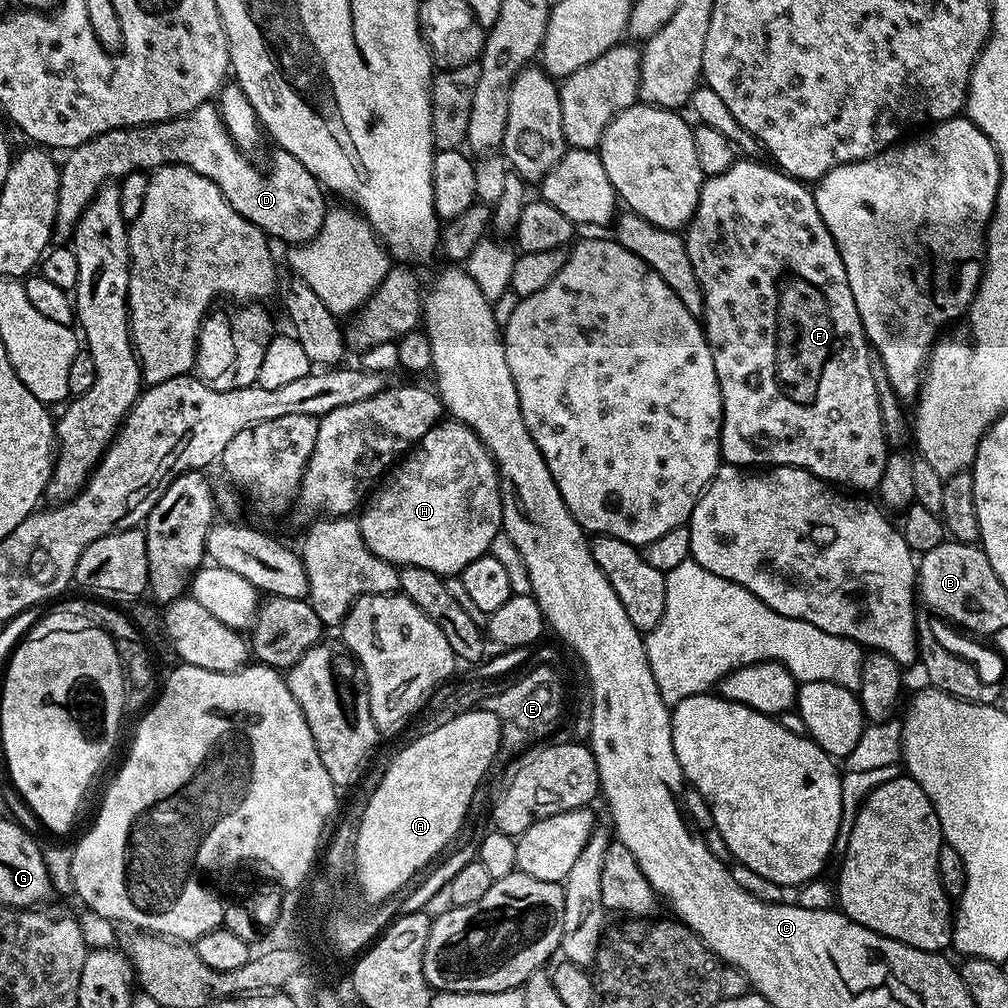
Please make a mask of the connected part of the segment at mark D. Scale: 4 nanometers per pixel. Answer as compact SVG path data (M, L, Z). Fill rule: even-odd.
M212 102L191 108L188 112L175 116L173 120L160 120L157 124L140 124L136 128L115 128L109 132L103 132L82 142L77 148L71 149L65 155L68 157L60 164L55 239L64 242L71 237L78 218L86 210L94 194L104 185L119 182L132 172L155 170L167 164L181 164L202 174L202 178L210 178L210 182L214 182L214 186L222 190L226 202L230 202L230 206L234 206L234 210L238 210L242 218L258 226L265 234L271 234L273 237L276 235L282 243L288 244L287 246L305 244L318 234L318 230L322 230L324 215L330 210L330 204L324 201L325 189L314 178L314 174L310 174L310 170L306 170L306 166L302 166L298 158L294 158L294 154L281 148L276 148L273 153L268 169L265 172L259 172L248 161L251 159L228 137L228 131L220 117L219 107Z

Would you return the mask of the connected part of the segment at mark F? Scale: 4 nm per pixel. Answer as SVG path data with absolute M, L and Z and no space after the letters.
M756 158L737 159L736 163L730 166L730 170L726 170L717 176L709 176L705 179L704 185L702 186L702 194L698 198L698 206L694 210L691 220L688 221L682 232L684 245L686 246L686 254L690 254L690 266L694 266L694 274L698 274L698 282L702 286L702 294L704 295L702 327L704 329L704 336L708 340L708 345L710 346L710 354L714 358L714 374L718 378L720 397L722 398L720 459L725 464L735 464L737 466L756 466L752 464L764 464L760 466L779 466L785 464L786 466L794 466L795 468L804 468L807 472L813 472L818 479L826 480L833 486L843 486L848 490L860 490L856 488L879 489L882 470L886 470L886 462L890 455L890 445L888 441L884 439L884 431L882 430L882 410L880 409L880 403L878 402L878 390L874 390L874 374L872 373L872 361L874 356L870 351L868 335L865 334L864 327L862 326L862 318L858 314L858 306L854 302L854 294L850 294L850 282L846 278L846 266L842 262L842 254L838 254L838 246L834 242L830 230L826 230L826 222L822 222L822 214L818 214L816 197L810 191L809 185L796 180L792 176L786 175L771 163L766 162L766 164L759 164L758 161L752 159Z

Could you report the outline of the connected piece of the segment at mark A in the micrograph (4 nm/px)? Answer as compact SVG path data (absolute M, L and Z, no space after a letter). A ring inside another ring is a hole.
M473 710L463 712L455 716L446 726L438 726L438 730L430 730L422 734L417 740L408 740L405 748L393 755L392 761L388 764L386 774L382 782L378 782L378 790L374 790L367 797L364 805L364 813L358 826L358 838L356 839L356 866L354 869L354 884L360 887L360 892L368 900L384 900L387 896L392 896L419 868L424 868L452 839L456 836L456 831L464 824L464 819L468 816L468 807L472 804L472 799L476 796L476 787L484 780L484 775L488 772L488 767L496 760L496 755L501 755L502 745L500 742L500 719L492 712L483 710Z

